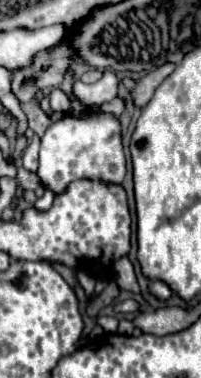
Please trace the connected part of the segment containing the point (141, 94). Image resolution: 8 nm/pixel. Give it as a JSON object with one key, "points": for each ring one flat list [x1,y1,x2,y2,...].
{"points":[[165,63,163,67,157,67,155,71,149,71,145,75,141,75,131,91,131,99,135,107,145,107,153,95,153,91,157,89,157,85,175,69,173,63]]}

